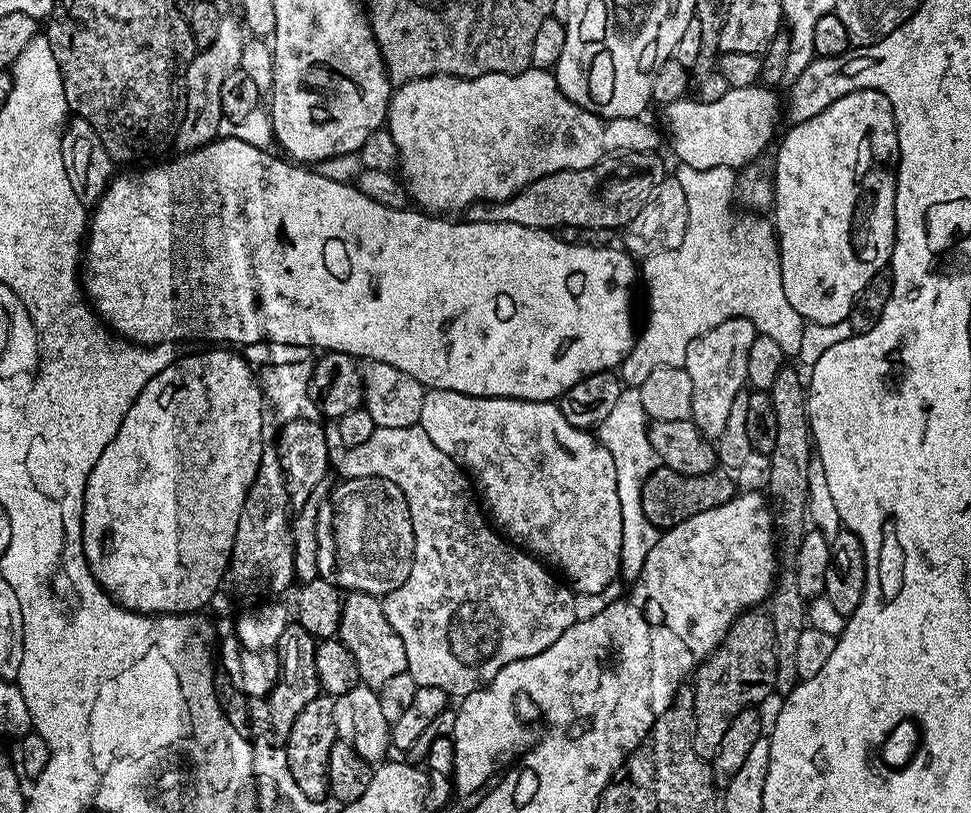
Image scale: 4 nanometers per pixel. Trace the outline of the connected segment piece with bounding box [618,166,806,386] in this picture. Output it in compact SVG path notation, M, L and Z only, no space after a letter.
M683 166L677 167L677 172L674 172L674 178L676 181L682 186L682 190L686 190L686 202L688 203L688 225L686 226L686 234L682 238L682 242L678 245L674 250L670 250L669 252L663 252L662 254L654 254L653 256L647 257L643 261L642 264L642 284L645 284L648 287L648 321L645 322L644 328L642 324L642 331L637 335L636 342L632 346L631 354L625 358L624 363L620 365L618 369L618 375L623 381L625 385L628 386L639 386L642 382L646 382L646 377L650 374L654 374L654 370L658 370L659 368L682 368L684 367L684 363L686 362L686 350L690 350L690 342L694 342L694 338L698 338L702 334L706 334L706 330L714 330L714 326L718 326L722 322L726 322L730 318L734 318L737 316L738 318L746 318L750 323L756 327L757 333L761 336L769 336L770 338L774 338L774 342L778 342L778 346L782 346L782 350L784 351L785 357L788 358L796 358L798 357L799 350L801 349L801 341L802 341L802 332L805 326L806 321L802 318L802 314L798 314L798 310L794 310L794 306L790 306L790 301L786 298L786 290L782 287L782 266L780 265L780 241L776 235L776 230L771 219L763 220L763 215L753 214L751 211L744 210L740 212L735 212L732 209L732 200L737 199L738 196L738 172L735 167L730 168L711 168L710 170L698 170L697 168L686 168Z

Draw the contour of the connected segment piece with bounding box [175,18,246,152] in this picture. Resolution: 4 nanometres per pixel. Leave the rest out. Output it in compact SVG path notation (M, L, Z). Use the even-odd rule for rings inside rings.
M221 19L218 26L218 38L214 38L209 48L199 49L196 57L190 62L184 79L186 110L182 118L182 126L176 135L175 147L177 149L193 152L194 149L201 148L203 144L210 144L217 139L219 126L224 120L221 105L222 82L229 77L231 71L239 69L245 39L246 32L239 19Z

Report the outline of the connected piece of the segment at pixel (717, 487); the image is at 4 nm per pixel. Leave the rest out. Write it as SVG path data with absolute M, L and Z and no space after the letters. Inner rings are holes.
M661 466L651 472L642 486L642 514L646 514L655 528L667 530L686 522L686 518L694 518L694 514L703 514L705 510L730 502L737 494L737 483L731 471L713 470L691 476Z

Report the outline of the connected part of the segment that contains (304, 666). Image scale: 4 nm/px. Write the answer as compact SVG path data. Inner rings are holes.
M288 623L278 645L280 679L268 696L247 696L231 687L227 676L216 676L216 694L222 701L224 715L228 717L230 726L234 726L242 734L242 738L260 746L287 745L294 718L302 714L306 702L310 702L322 692L318 682L318 670L314 666L317 643L317 637L311 636L300 624Z

